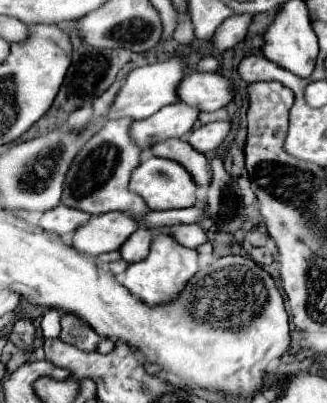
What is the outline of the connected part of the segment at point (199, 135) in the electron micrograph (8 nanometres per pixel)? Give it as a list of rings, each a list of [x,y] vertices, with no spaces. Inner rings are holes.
[[[222,121],[222,123],[206,123],[196,127],[194,131],[184,135],[184,141],[188,141],[196,151],[200,153],[208,153],[214,151],[222,145],[222,141],[226,139],[230,131],[230,123]]]

